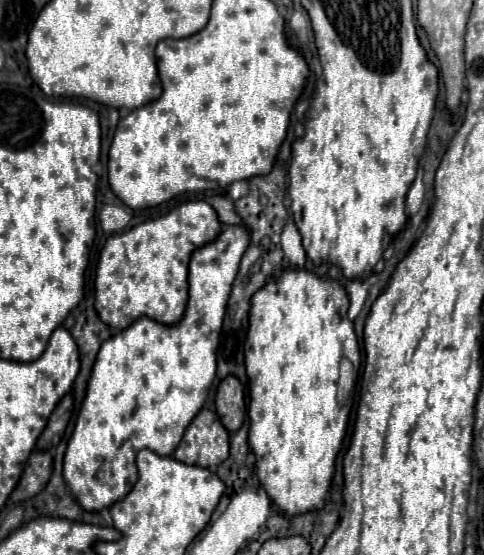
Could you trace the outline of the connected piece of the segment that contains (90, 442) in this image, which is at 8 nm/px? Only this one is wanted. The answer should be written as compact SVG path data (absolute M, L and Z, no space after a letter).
M226 226L212 242L192 252L188 266L190 298L182 320L178 320L172 326L166 326L162 322L142 316L134 320L118 336L108 338L100 346L88 380L86 396L80 406L76 426L64 454L64 480L84 510L102 510L112 506L116 500L124 498L138 478L135 463L132 463L136 452L140 452L142 448L150 448L156 454L172 456L182 438L182 432L203 408L216 376L217 350L228 294L246 248L248 230L244 226Z

